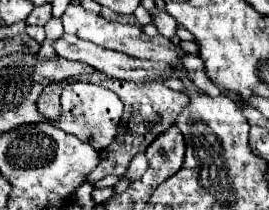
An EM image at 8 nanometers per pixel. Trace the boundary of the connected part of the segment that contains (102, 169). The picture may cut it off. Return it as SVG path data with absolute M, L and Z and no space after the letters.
M94 72L94 74L78 74L74 78L68 78L66 82L72 80L84 80L84 82L92 82L92 84L100 84L104 88L110 88L114 94L118 94L118 98L124 104L124 114L122 114L122 122L118 128L118 134L114 138L114 142L100 152L100 162L98 166L90 172L90 184L102 180L104 176L120 176L126 172L130 160L134 154L144 152L150 142L166 128L170 128L176 122L176 116L182 112L182 108L188 104L188 96L182 92L174 92L170 88L166 88L162 82L122 82L118 78L110 78L108 74L102 72Z

